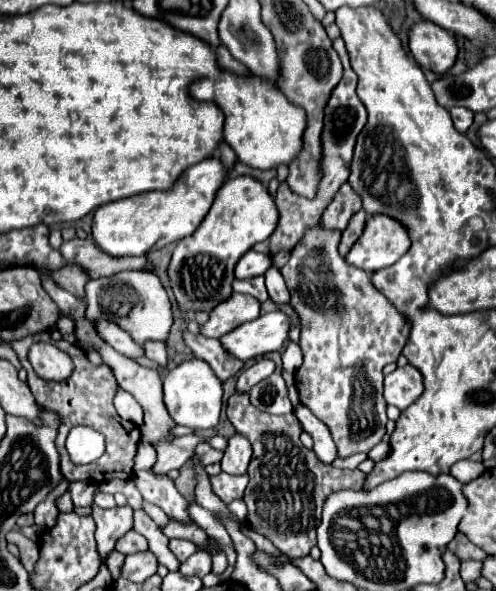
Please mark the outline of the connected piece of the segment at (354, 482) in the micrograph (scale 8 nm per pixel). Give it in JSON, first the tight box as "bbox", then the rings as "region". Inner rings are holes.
{"bbox":[226,391,366,559],"region":[[[234,391],[226,405],[228,421],[234,425],[236,433],[248,437],[254,455],[248,467],[250,483],[244,493],[248,505],[248,523],[254,531],[268,537],[278,551],[290,559],[306,557],[316,545],[316,527],[320,525],[322,505],[326,497],[340,489],[362,489],[366,473],[360,469],[334,469],[318,461],[314,451],[300,443],[300,421],[288,413],[282,417],[268,415],[252,407],[246,393]]]}

